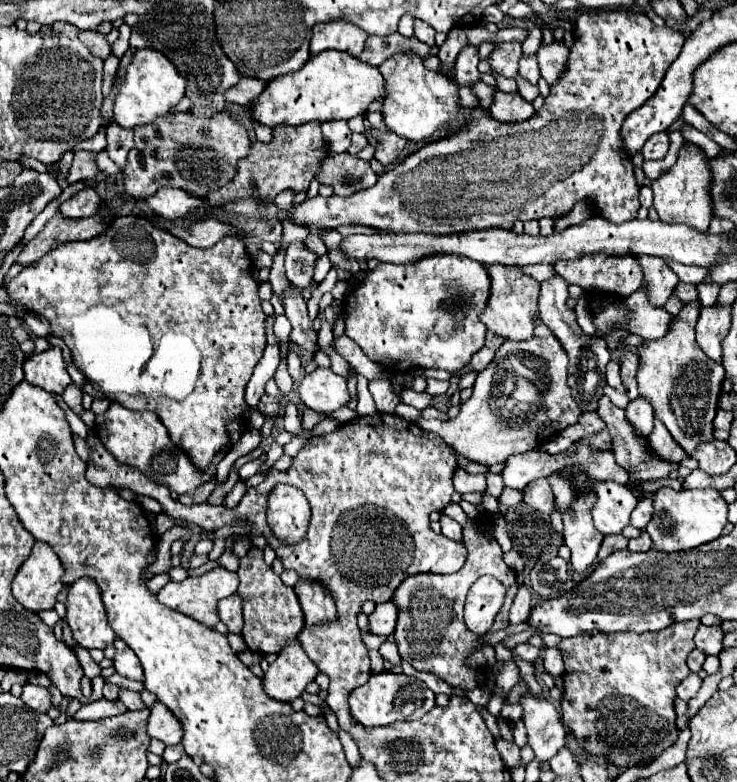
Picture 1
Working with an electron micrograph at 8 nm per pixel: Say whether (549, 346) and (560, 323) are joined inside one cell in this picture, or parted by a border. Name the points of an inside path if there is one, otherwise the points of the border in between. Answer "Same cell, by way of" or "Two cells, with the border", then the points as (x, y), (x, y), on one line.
Two cells, with the border (539, 317), (553, 331), (555, 337), (561, 342), (563, 349), (565, 349), (566, 354), (569, 356), (568, 384), (572, 389), (573, 396)

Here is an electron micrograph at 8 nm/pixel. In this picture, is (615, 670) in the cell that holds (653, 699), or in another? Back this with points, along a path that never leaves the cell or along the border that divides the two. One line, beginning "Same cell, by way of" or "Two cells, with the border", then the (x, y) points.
Same cell, by way of (634, 689)

